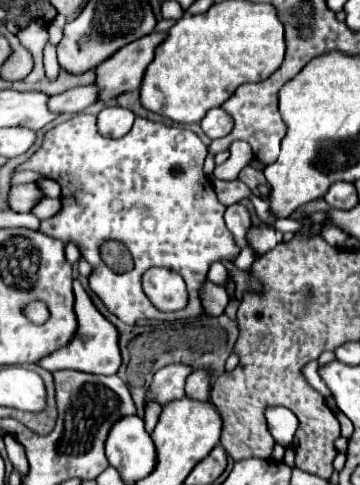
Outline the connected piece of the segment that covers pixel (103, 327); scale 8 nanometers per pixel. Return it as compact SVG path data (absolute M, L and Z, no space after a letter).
M74 280L74 312L78 320L78 328L74 338L62 346L60 350L38 360L38 366L54 372L54 370L82 370L88 374L116 374L120 368L120 352L118 352L118 330L96 310L88 292L82 288L78 280Z

